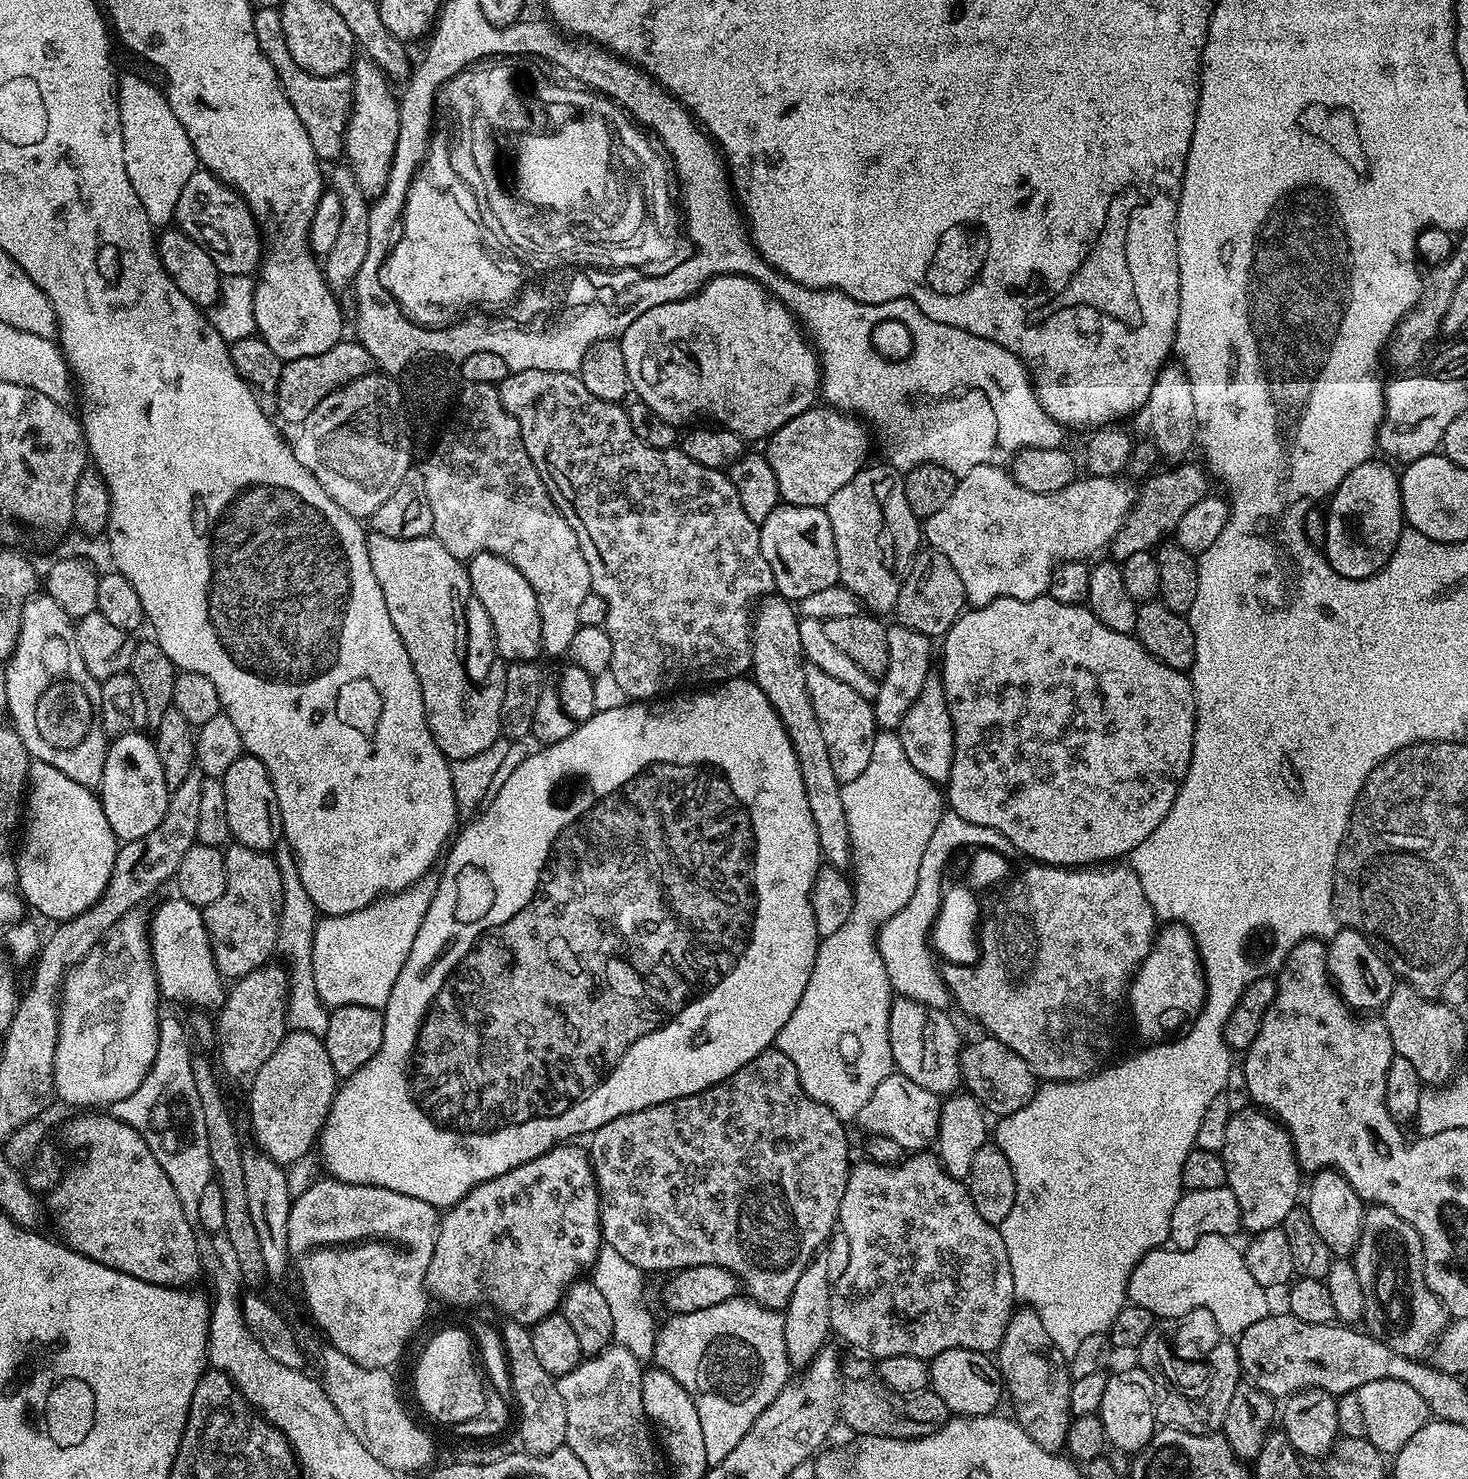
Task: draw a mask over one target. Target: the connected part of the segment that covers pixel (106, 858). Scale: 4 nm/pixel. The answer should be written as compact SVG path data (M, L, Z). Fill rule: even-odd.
M41 760L31 761L22 822L22 844L15 862L17 864L17 889L24 902L52 922L73 920L94 904L105 892L113 874L114 862L119 852L119 841L110 824L99 797L81 783L63 774L57 767Z

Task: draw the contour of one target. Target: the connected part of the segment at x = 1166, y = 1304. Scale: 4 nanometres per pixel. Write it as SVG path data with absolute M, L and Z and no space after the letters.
M1206 1234L1193 1248L1181 1250L1175 1246L1165 1246L1146 1253L1132 1271L1128 1300L1150 1310L1156 1318L1179 1318L1195 1308L1208 1308L1217 1319L1218 1330L1224 1338L1239 1338L1248 1326L1269 1315L1269 1293L1254 1282L1253 1275L1246 1268L1243 1251L1239 1247L1236 1249L1232 1243L1229 1237Z

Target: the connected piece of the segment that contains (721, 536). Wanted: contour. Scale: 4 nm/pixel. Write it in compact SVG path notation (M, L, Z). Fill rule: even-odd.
M534 369L509 371L508 377L498 387L500 404L518 422L530 462L534 462L550 498L556 503L556 509L560 511L562 518L566 518L566 522L570 522L570 530L578 534L582 558L586 558L586 566L590 566L592 591L602 594L605 599L606 618L603 628L610 636L613 650L612 655L607 658L607 667L614 674L615 681L622 686L626 696L636 702L652 702L665 694L683 689L680 688L683 684L708 686L713 682L743 677L752 667L754 605L769 595L775 589L776 583L774 574L770 574L770 566L766 566L766 558L762 558L760 529L757 524L750 522L746 510L742 510L738 490L734 490L730 478L721 469L702 466L702 462L686 458L686 454L680 451L679 447L646 446L646 442L642 442L642 438L638 438L638 434L634 434L633 428L630 427L627 411L619 403L611 404L602 398L594 398L594 394L586 390L579 375Z

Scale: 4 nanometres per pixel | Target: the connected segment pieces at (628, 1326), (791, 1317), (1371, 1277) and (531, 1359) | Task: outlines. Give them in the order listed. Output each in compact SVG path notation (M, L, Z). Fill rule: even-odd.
M609 1244L601 1245L600 1252L590 1269L590 1279L594 1286L598 1286L601 1295L605 1296L613 1315L614 1334L613 1343L617 1347L629 1350L641 1362L653 1359L658 1326L646 1304L644 1290L645 1273L631 1265Z
M818 1254L806 1266L806 1270L802 1272L802 1278L798 1278L798 1283L794 1286L794 1294L790 1294L788 1304L782 1309L788 1362L793 1369L807 1368L809 1362L820 1353L821 1348L829 1343L828 1336L830 1337L832 1332L830 1302L833 1287L827 1255Z
M1369 1207L1360 1227L1354 1267L1362 1285L1362 1294L1366 1297L1362 1321L1366 1332L1400 1355L1427 1357L1437 1336L1448 1327L1450 1313L1428 1289L1424 1277L1424 1247L1414 1226L1398 1218L1394 1210Z
M505 1319L499 1325L506 1358L509 1362L509 1374L512 1379L514 1404L520 1407L520 1440L523 1451L541 1456L565 1447L566 1438L566 1402L558 1394L557 1377L551 1376L540 1363L534 1351L534 1338L529 1325L516 1320Z

